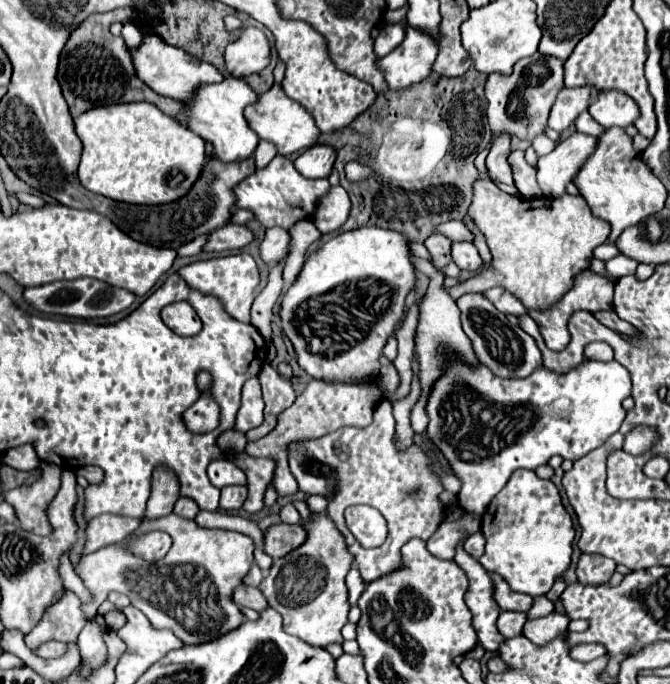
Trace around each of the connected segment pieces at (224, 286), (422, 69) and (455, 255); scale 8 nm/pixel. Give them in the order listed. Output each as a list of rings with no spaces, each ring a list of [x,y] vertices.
[[[238,253],[230,257],[218,257],[218,259],[208,259],[208,261],[198,261],[192,265],[186,265],[178,271],[186,283],[206,295],[214,295],[224,303],[224,309],[238,321],[250,323],[250,307],[256,297],[256,289],[260,285],[260,271],[252,255],[248,253]]]
[[[404,25],[404,31],[404,41],[392,53],[376,61],[390,89],[402,89],[428,77],[438,55],[438,43],[430,33],[410,29],[410,25]]]
[[[454,241],[452,243],[452,261],[462,271],[474,271],[482,267],[482,259],[478,255],[478,249],[470,241]]]

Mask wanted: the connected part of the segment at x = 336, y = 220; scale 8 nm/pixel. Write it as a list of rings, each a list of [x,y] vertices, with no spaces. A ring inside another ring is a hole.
[[[340,185],[330,187],[330,191],[320,199],[320,205],[316,205],[312,223],[322,235],[326,235],[336,231],[348,219],[348,213],[350,213],[348,193]]]

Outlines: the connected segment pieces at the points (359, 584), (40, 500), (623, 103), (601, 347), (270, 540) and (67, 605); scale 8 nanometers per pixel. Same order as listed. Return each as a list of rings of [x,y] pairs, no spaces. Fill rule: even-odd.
[[[351,568],[346,576],[346,585],[348,588],[348,601],[351,606],[357,605],[358,599],[365,590],[366,583],[360,576],[358,569]]]
[[[40,463],[40,471],[42,477],[36,483],[6,491],[4,497],[14,507],[20,527],[24,531],[36,535],[48,535],[50,525],[46,519],[46,507],[54,499],[56,491],[60,489],[62,469],[52,463]]]
[[[602,91],[596,95],[592,105],[588,107],[594,121],[598,121],[602,127],[626,127],[632,125],[634,119],[640,115],[638,105],[620,91]]]
[[[598,341],[598,343],[588,343],[584,348],[585,359],[596,359],[596,361],[612,361],[614,359],[614,353],[612,353],[612,347],[604,341]]]
[[[272,525],[264,531],[264,553],[268,553],[272,559],[284,557],[302,541],[306,539],[306,531],[300,525]]]
[[[64,589],[62,597],[46,609],[40,623],[26,635],[26,645],[28,649],[36,649],[44,641],[52,641],[52,639],[64,643],[76,641],[84,623],[86,619],[80,609],[78,595],[70,589]]]

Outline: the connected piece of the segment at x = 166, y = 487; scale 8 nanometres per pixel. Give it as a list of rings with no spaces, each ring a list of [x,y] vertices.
[[[156,467],[152,477],[152,493],[148,499],[146,519],[170,515],[174,511],[176,499],[180,499],[180,485],[178,485],[176,473],[164,467]]]

